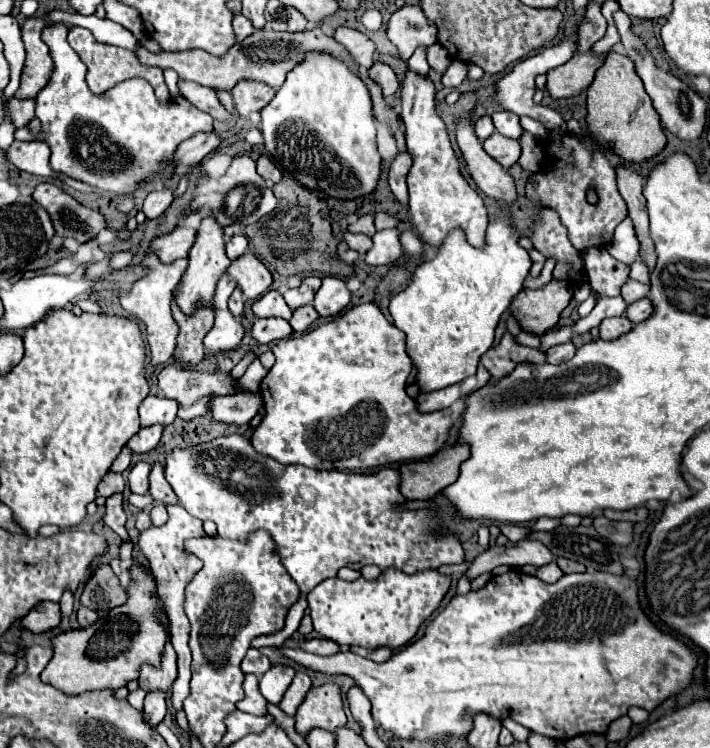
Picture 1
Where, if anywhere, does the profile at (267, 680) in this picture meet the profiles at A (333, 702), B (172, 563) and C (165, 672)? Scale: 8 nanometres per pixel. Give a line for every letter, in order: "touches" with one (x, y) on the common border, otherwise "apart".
A: apart
B: apart
C: apart

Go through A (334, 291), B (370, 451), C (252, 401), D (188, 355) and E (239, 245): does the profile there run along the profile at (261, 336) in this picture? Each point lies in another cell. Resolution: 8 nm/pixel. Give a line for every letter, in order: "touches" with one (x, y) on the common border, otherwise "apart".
A: apart
B: touches (283, 338)
C: apart
D: apart
E: apart

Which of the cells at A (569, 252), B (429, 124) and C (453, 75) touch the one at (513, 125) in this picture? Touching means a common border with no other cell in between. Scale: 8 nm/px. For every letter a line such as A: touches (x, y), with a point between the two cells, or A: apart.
A: apart
B: apart
C: apart

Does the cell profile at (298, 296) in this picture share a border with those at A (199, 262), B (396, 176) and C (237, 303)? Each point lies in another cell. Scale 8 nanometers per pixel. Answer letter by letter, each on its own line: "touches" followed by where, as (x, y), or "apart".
A: apart
B: apart
C: apart

